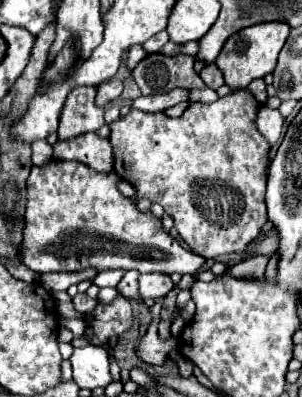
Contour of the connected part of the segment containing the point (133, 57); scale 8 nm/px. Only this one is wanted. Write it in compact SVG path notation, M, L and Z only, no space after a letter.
M136 44L136 46L130 46L128 48L128 56L126 56L126 68L128 70L134 70L136 68L136 64L140 62L140 60L144 60L148 56L148 52L142 48L142 44Z

